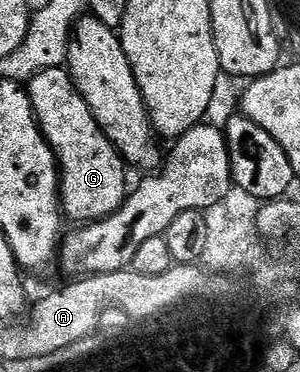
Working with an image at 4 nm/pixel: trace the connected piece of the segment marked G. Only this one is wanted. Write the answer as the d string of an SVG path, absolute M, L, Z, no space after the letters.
M65 68L49 69L28 83L34 117L46 142L54 148L60 166L60 200L63 214L74 223L89 223L111 217L126 201L128 166L116 147L96 123L88 103L74 86Z

